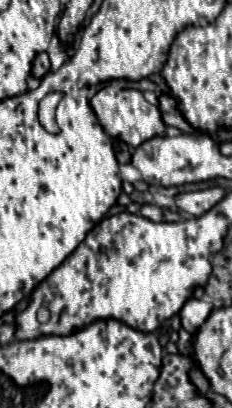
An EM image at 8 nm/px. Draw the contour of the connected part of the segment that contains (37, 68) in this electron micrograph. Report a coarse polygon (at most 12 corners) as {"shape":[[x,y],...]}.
{"shape":[[46,53],[32,61],[32,77],[42,79],[50,71]]}

